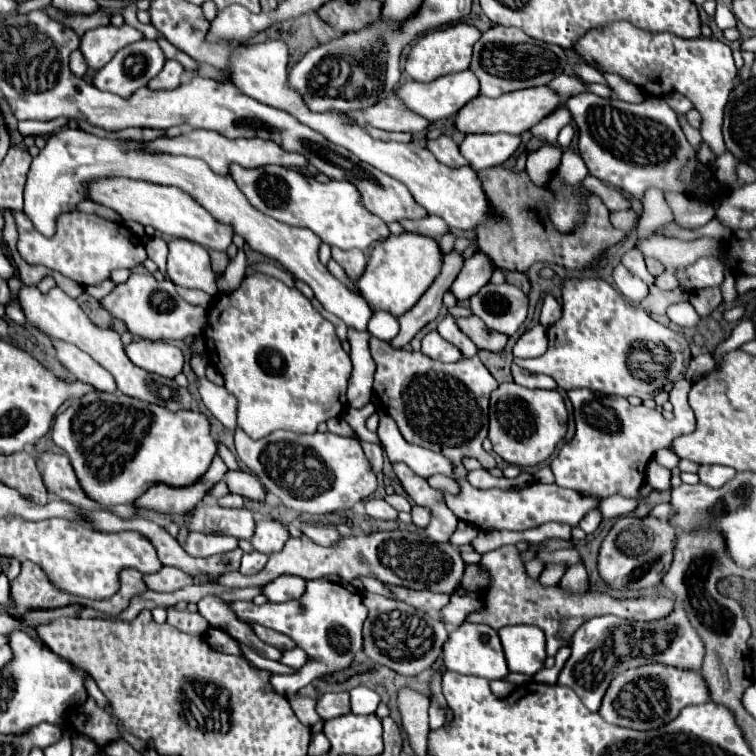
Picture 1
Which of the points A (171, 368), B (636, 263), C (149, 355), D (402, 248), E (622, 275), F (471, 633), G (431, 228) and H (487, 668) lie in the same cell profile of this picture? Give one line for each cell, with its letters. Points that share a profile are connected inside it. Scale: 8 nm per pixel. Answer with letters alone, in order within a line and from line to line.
A C
B
D
E
F H
G

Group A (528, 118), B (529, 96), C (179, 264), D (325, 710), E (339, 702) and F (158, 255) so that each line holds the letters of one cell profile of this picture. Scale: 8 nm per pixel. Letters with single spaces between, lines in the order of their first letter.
A B
C
D E
F

